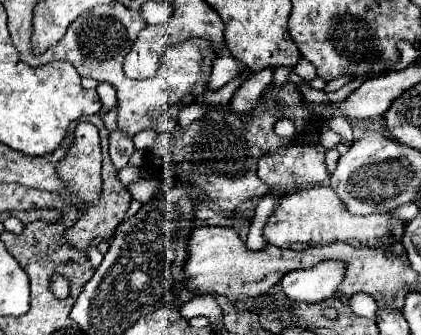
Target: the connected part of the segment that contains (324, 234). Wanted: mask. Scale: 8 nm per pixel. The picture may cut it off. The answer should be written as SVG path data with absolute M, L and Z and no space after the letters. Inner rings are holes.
M317 186L307 190L297 190L295 194L287 194L287 198L279 198L279 206L275 206L273 214L267 218L263 228L263 236L269 244L277 248L289 250L307 250L313 244L333 244L345 242L355 248L379 248L383 244L393 244L403 238L405 230L403 220L389 218L389 214L369 214L369 216L353 216L349 214L337 194L329 186Z

